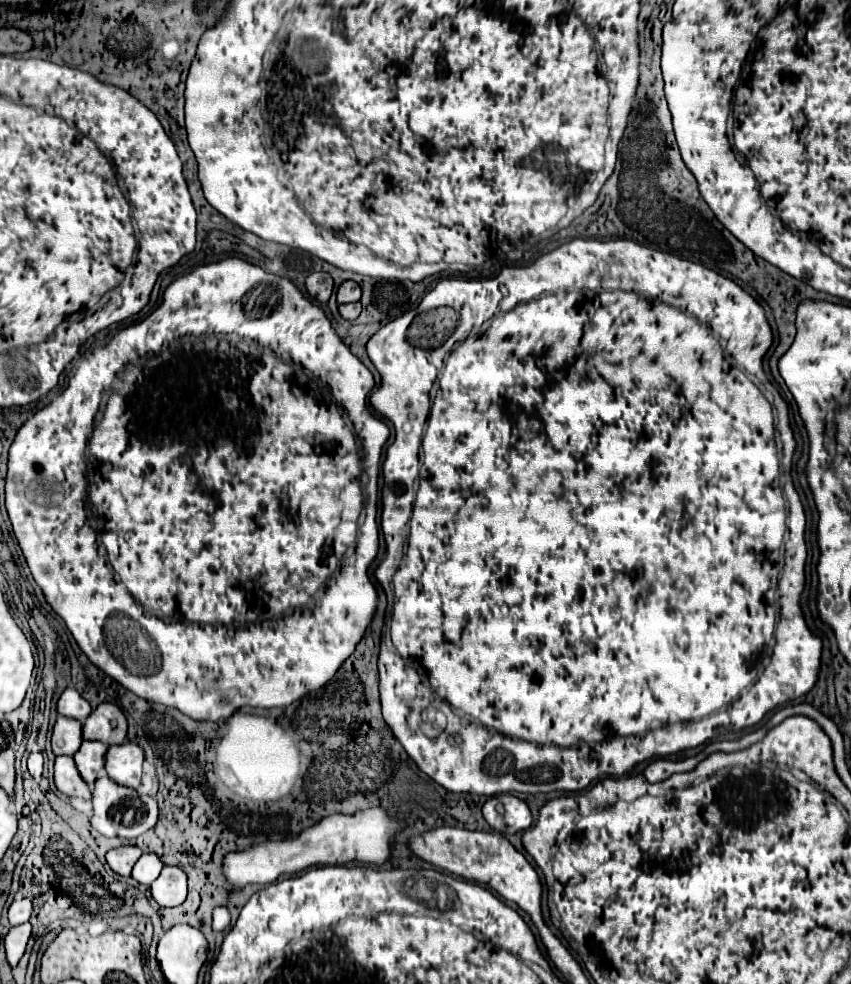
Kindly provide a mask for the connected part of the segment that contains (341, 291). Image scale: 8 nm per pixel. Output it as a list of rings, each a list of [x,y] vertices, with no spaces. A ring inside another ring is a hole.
[[[344,281],[340,287],[338,287],[338,293],[336,293],[336,299],[338,303],[352,303],[352,301],[360,301],[360,285],[356,281]]]

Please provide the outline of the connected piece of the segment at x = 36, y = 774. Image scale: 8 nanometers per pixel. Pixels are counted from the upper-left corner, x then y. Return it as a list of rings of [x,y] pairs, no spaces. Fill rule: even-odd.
[[[31,753],[27,760],[27,768],[31,776],[40,782],[43,773],[44,758],[41,753]]]

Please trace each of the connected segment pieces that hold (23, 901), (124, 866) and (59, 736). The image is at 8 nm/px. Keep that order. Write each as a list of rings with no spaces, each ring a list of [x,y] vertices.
[[[16,897],[8,909],[8,921],[12,927],[22,925],[30,919],[32,915],[32,901],[26,897]]]
[[[122,846],[117,849],[112,849],[106,854],[106,860],[112,871],[122,873],[124,877],[130,875],[130,869],[133,868],[136,861],[142,855],[142,851],[137,846]]]
[[[58,717],[52,731],[52,751],[54,755],[74,755],[80,749],[80,721],[68,717]]]

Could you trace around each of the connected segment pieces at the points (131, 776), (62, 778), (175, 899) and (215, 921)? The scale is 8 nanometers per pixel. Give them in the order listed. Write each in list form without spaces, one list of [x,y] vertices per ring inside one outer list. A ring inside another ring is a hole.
[[[136,743],[110,745],[104,757],[104,769],[112,781],[124,787],[138,789],[142,777],[144,751]]]
[[[56,757],[54,783],[56,783],[58,791],[62,791],[66,795],[74,795],[74,797],[80,797],[80,799],[92,797],[92,791],[84,783],[84,779],[78,775],[78,769],[76,769],[72,757]]]
[[[164,867],[160,877],[150,885],[152,891],[152,899],[160,905],[160,907],[176,907],[182,905],[186,901],[186,873],[180,867]]]
[[[224,907],[214,909],[214,917],[212,917],[212,931],[220,933],[222,929],[226,929],[230,925],[230,913]]]

